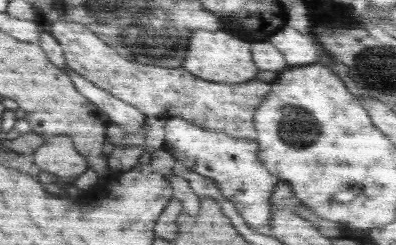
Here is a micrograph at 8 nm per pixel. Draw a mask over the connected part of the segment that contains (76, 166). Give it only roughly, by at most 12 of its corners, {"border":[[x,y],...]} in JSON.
{"border":[[68,136],[30,156],[38,169],[73,183],[89,164]]}

